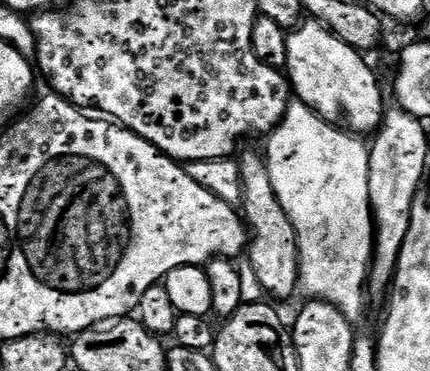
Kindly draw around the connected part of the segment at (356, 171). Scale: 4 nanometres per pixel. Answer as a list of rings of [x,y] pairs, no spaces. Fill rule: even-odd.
[[[294,102],[286,110],[282,122],[276,128],[276,131],[267,137],[268,152],[266,159],[268,169],[270,170],[270,182],[274,182],[274,194],[278,194],[278,202],[286,210],[286,218],[296,231],[296,241],[300,251],[300,288],[308,291],[309,297],[317,300],[326,300],[336,308],[341,308],[345,314],[352,314],[355,308],[360,308],[364,304],[364,292],[368,288],[368,274],[372,267],[372,250],[374,247],[374,225],[372,222],[372,207],[370,206],[370,178],[368,177],[368,150],[369,145],[360,140],[359,135],[351,131],[336,127],[335,124],[322,119],[314,110],[310,110],[307,104]]]

